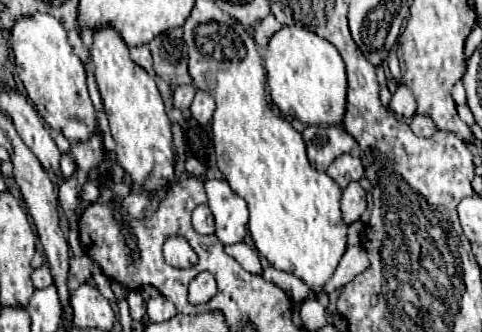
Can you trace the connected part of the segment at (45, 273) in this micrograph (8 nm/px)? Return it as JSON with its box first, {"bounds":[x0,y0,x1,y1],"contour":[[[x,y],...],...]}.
{"bounds":[33,265,53,289],"contour":[[[41,265],[33,271],[33,285],[35,289],[43,289],[43,287],[49,287],[53,283],[53,277],[51,277],[51,271],[47,265]]]}

